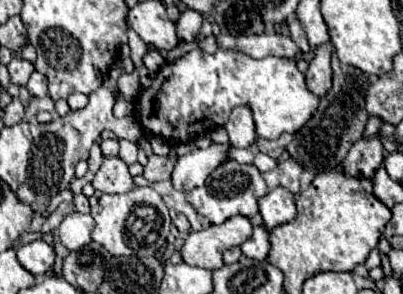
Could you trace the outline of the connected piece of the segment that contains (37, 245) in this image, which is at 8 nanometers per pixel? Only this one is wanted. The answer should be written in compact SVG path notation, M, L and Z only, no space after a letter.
M38 239L38 241L32 241L32 243L22 245L16 251L16 255L18 255L20 265L26 271L30 271L32 275L46 273L54 265L54 249L44 239Z

